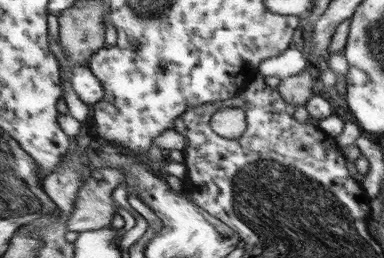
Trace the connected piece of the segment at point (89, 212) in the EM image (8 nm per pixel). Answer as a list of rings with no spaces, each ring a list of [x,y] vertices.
[[[92,167],[92,173],[80,190],[73,217],[68,221],[68,231],[80,233],[111,226],[118,214],[112,195],[122,183],[126,183],[126,171]]]

